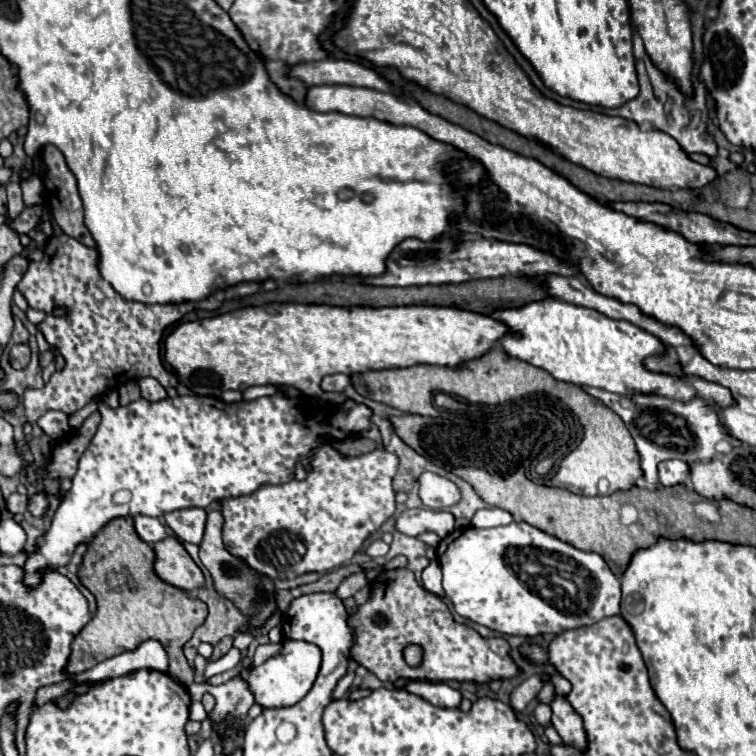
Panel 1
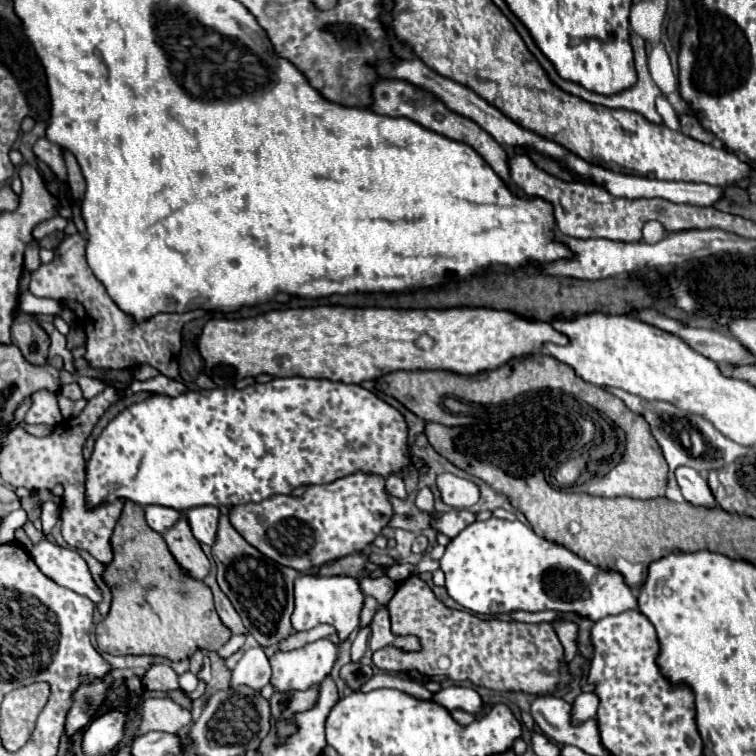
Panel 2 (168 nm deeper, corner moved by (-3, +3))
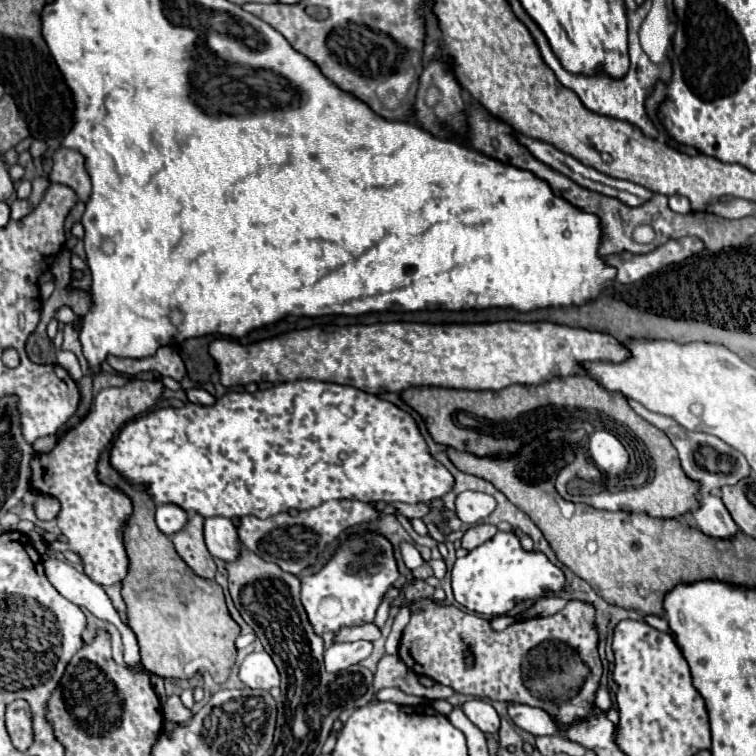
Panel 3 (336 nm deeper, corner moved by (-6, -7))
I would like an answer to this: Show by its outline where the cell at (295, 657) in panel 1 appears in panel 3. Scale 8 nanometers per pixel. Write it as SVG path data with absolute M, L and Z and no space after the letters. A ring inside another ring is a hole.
M353 641L353 643L335 643L325 651L325 667L329 673L343 671L363 659L367 659L373 651L371 641Z

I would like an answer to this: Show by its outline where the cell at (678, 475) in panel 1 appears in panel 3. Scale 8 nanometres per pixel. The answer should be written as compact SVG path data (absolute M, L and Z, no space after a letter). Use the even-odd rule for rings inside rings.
M719 495L701 497L701 505L693 511L693 517L697 521L697 527L709 537L731 539L739 533L737 523L731 519Z

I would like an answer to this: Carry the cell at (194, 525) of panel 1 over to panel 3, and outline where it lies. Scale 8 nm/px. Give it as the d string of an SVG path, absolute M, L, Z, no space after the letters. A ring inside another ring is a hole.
M209 517L205 519L205 543L213 557L233 563L239 559L241 543L237 537L237 527L227 517Z

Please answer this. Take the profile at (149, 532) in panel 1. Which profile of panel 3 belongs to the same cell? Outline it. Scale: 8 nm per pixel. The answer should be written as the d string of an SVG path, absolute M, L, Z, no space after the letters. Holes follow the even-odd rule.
M173 503L159 505L159 507L157 507L155 521L157 521L157 527L159 527L165 535L177 533L177 531L187 523L187 519L189 519L187 511L183 511L181 507L175 507Z

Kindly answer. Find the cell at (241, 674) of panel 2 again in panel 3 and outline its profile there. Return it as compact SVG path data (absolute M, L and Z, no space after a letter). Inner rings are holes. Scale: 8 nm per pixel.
M253 651L241 663L239 679L251 689L269 691L271 687L279 685L279 671L267 651Z

